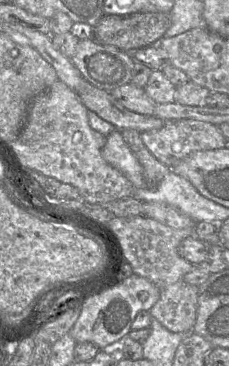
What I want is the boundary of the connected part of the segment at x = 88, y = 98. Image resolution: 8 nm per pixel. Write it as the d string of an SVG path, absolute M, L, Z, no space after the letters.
M82 77L77 95L83 105L117 130L133 129L139 133L160 129L165 121L156 116L141 115L123 107L111 94L99 89Z

